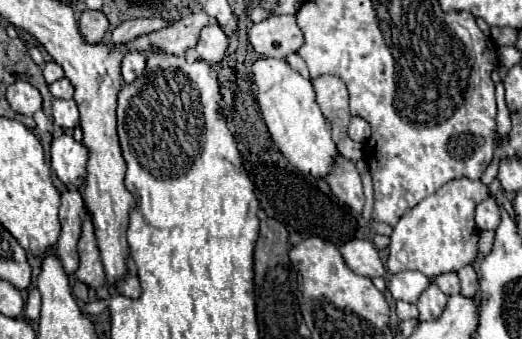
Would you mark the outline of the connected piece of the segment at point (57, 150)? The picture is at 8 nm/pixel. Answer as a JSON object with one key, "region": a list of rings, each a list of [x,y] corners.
{"region":[[[61,134],[53,140],[51,168],[69,190],[83,190],[83,182],[87,178],[85,164],[87,150],[81,142],[75,142],[69,134]]]}

